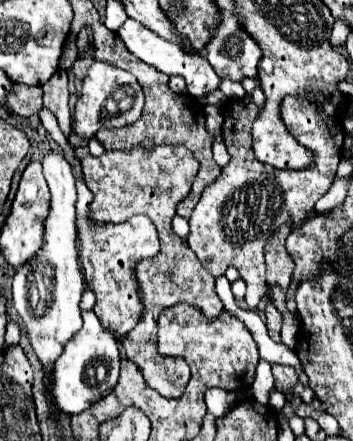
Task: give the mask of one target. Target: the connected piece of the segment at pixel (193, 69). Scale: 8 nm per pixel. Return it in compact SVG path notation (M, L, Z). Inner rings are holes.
M127 18L123 22L123 26L117 30L119 38L125 42L127 50L131 50L139 60L155 66L157 70L173 76L173 74L179 74L185 78L187 82L187 90L191 96L199 98L207 92L213 92L219 88L219 76L215 74L215 70L211 68L211 64L205 60L205 58L199 58L199 56L191 56L187 54L185 50L181 50L181 46L175 46L173 42L167 42L163 38L159 38L155 32L151 32L149 28L145 28L141 22L133 20L133 18Z

